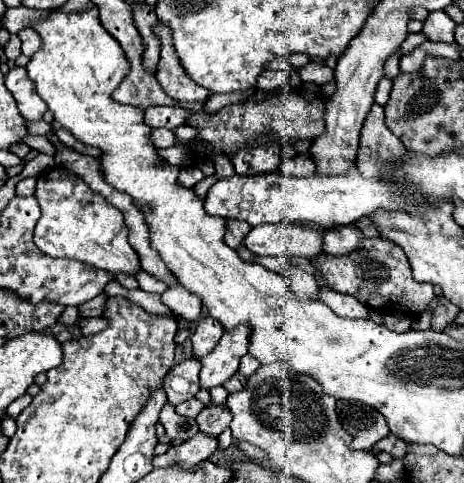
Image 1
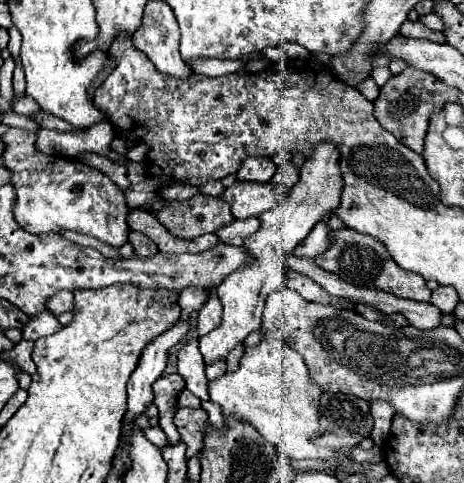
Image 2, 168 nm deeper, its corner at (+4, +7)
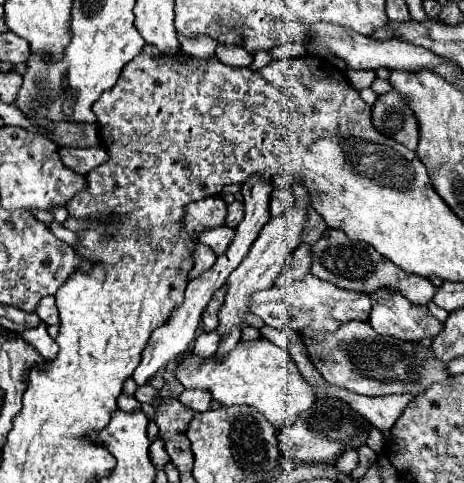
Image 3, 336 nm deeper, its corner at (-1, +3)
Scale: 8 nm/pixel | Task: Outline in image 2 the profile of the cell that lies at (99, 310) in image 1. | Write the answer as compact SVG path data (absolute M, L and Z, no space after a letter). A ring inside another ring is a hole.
M57 292L55 296L51 296L51 300L47 300L47 310L57 316L61 312L71 312L73 310L73 294L71 292Z

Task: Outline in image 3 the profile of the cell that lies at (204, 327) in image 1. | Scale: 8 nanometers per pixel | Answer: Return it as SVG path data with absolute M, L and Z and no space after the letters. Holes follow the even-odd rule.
M220 288L220 290L212 296L208 308L204 310L204 316L202 316L204 332L212 332L212 330L218 326L218 312L220 312L220 308L222 308L222 304L224 304L224 294L226 294L226 288Z

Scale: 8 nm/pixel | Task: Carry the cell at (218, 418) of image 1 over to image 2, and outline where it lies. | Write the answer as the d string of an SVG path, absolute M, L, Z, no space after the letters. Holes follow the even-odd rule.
M177 408L175 426L181 434L181 440L187 446L187 458L199 452L203 444L203 426L207 424L207 412L203 408Z

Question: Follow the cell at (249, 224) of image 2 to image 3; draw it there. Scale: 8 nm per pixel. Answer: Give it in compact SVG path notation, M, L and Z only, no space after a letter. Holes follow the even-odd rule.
M220 226L220 228L212 228L208 232L202 232L200 234L200 242L202 244L208 244L218 256L224 254L228 250L228 246L232 244L236 236L236 228L228 228L228 226Z

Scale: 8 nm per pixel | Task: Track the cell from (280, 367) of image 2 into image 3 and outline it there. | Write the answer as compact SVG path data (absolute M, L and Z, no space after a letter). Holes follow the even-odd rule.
M256 338L250 342L240 340L236 348L228 356L224 356L222 362L200 362L196 356L186 354L180 358L176 378L182 382L184 388L200 388L210 392L212 398L224 408L234 404L256 408L278 432L284 430L288 424L294 424L304 410L312 408L316 400L314 388L302 378L296 362L288 356L288 352L264 338Z

